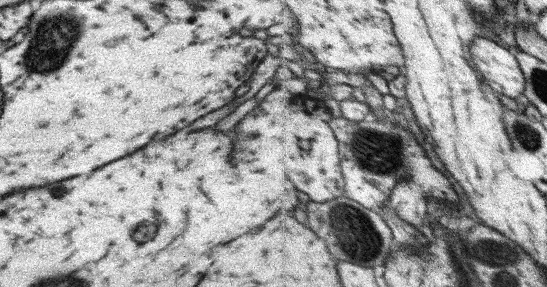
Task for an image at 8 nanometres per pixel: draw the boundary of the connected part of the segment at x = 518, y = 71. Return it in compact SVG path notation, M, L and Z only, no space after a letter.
M479 37L473 44L472 54L476 66L494 90L513 99L525 95L528 80L515 49L508 50L494 40Z

